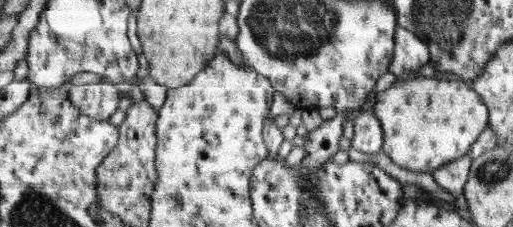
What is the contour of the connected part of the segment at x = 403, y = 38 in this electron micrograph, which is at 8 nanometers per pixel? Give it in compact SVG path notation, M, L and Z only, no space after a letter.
M398 25L395 50L389 71L397 77L403 71L416 72L430 63L429 45L417 34Z

